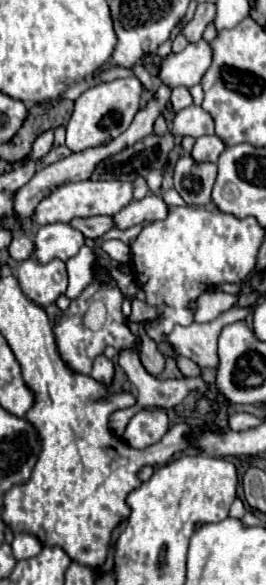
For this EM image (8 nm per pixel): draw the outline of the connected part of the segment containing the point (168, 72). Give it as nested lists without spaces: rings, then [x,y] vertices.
[[[200,39],[198,43],[186,45],[186,49],[182,49],[180,53],[168,53],[166,57],[162,57],[158,79],[170,89],[198,85],[202,75],[210,67],[210,61],[212,49],[204,39]]]

